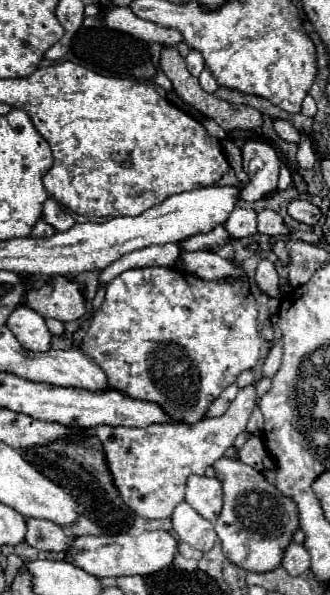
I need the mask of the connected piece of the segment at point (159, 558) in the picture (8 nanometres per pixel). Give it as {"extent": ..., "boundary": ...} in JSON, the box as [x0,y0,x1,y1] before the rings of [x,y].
{"extent":[66,529,178,577],"boundary":[[[162,529],[144,531],[140,535],[100,535],[100,537],[76,537],[70,551],[66,551],[68,561],[76,567],[88,571],[96,577],[118,577],[118,575],[148,575],[172,565],[178,551],[178,541]]]}

